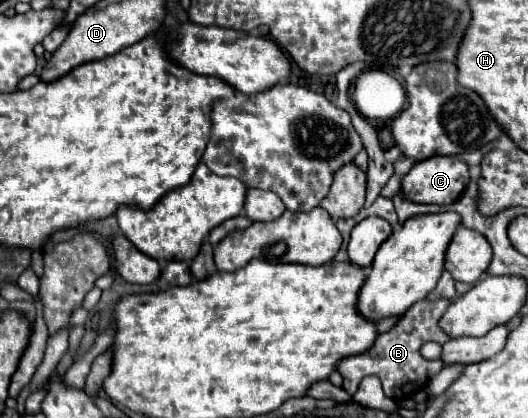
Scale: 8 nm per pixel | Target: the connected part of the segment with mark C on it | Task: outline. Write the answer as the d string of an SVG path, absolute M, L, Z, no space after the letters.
M435 155L431 159L417 161L411 171L401 181L401 195L413 203L437 203L437 205L451 205L457 201L469 181L469 167L457 157L443 157Z

